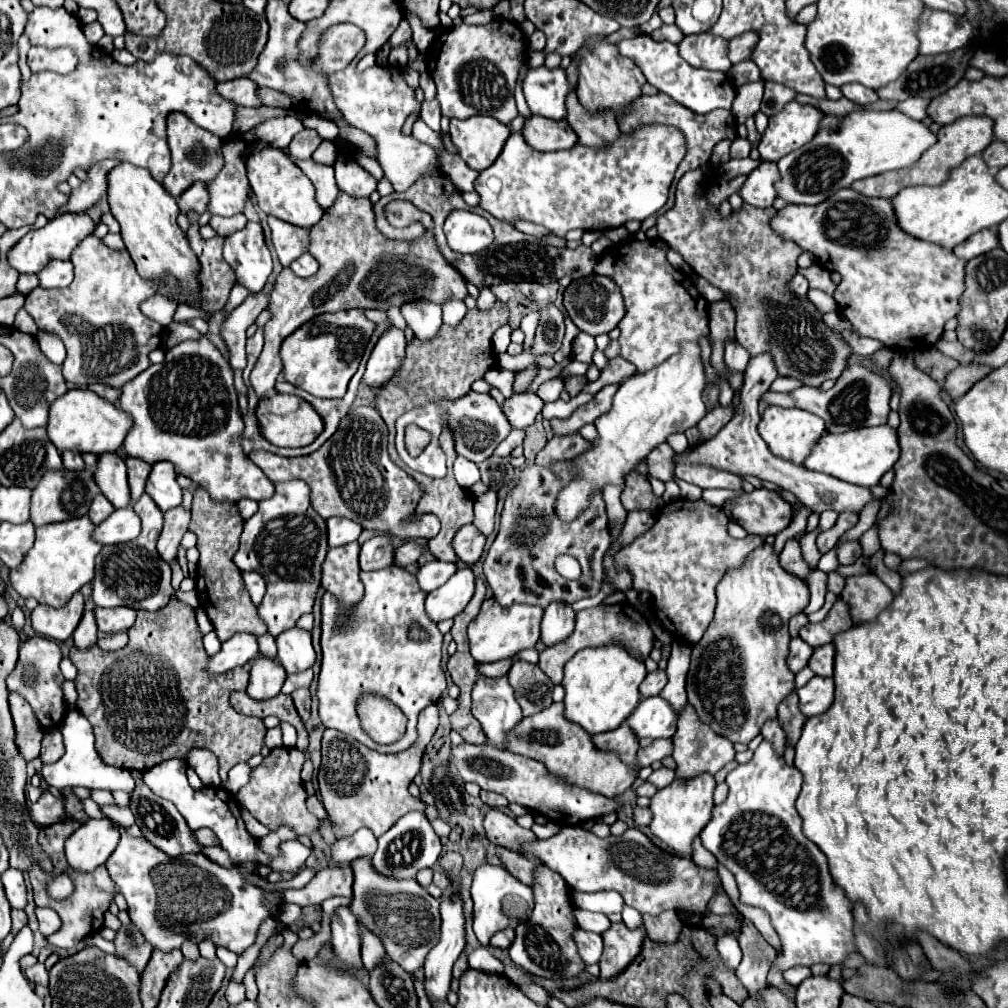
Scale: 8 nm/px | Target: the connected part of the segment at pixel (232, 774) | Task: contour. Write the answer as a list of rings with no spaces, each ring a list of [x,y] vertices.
[[[247,763],[235,765],[235,767],[229,771],[229,779],[227,779],[227,783],[225,783],[225,789],[227,789],[229,793],[237,795],[239,787],[249,781],[249,773],[251,773],[251,769],[247,767]]]

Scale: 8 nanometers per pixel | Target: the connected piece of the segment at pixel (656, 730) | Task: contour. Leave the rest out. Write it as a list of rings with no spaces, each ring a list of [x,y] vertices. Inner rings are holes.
[[[649,697],[643,699],[633,715],[627,719],[629,727],[635,731],[635,735],[661,739],[671,737],[677,731],[677,713],[663,697]]]

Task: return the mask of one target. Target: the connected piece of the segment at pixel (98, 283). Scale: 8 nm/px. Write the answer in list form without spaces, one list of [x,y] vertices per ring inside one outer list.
[[[83,239],[70,261],[74,266],[71,287],[41,289],[27,295],[24,308],[39,329],[57,335],[67,347],[63,377],[75,385],[103,383],[123,387],[149,367],[149,353],[161,345],[163,327],[139,311],[139,303],[153,293],[153,283],[145,283],[133,267],[127,251],[113,251],[101,239]]]

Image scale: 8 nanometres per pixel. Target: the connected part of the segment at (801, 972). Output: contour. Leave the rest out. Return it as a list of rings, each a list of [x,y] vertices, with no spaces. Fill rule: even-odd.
[[[793,967],[793,969],[787,969],[787,971],[783,973],[783,979],[785,979],[787,983],[791,983],[791,985],[797,987],[797,983],[801,983],[803,979],[807,979],[809,975],[811,975],[809,967]]]

